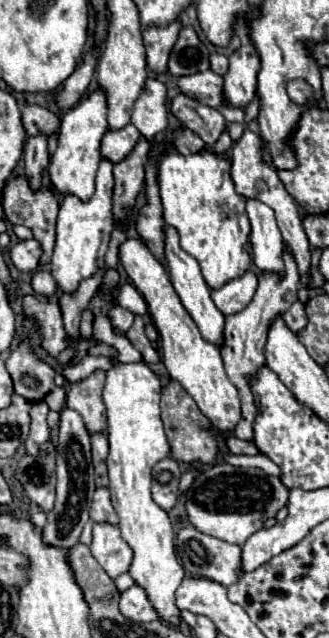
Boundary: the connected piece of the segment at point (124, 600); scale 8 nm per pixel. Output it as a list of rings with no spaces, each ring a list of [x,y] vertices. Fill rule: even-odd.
[[[138,584],[120,594],[120,612],[134,622],[152,622],[160,618],[156,608],[150,604],[144,588],[140,588]]]

